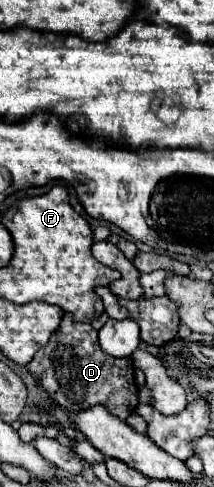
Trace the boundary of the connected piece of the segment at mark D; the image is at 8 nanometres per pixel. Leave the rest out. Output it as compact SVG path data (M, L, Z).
M64 313L48 345L34 355L26 369L42 389L42 397L72 415L94 405L104 405L112 415L126 421L140 403L132 361L106 355L98 345L98 331L90 323L74 321L70 313Z

